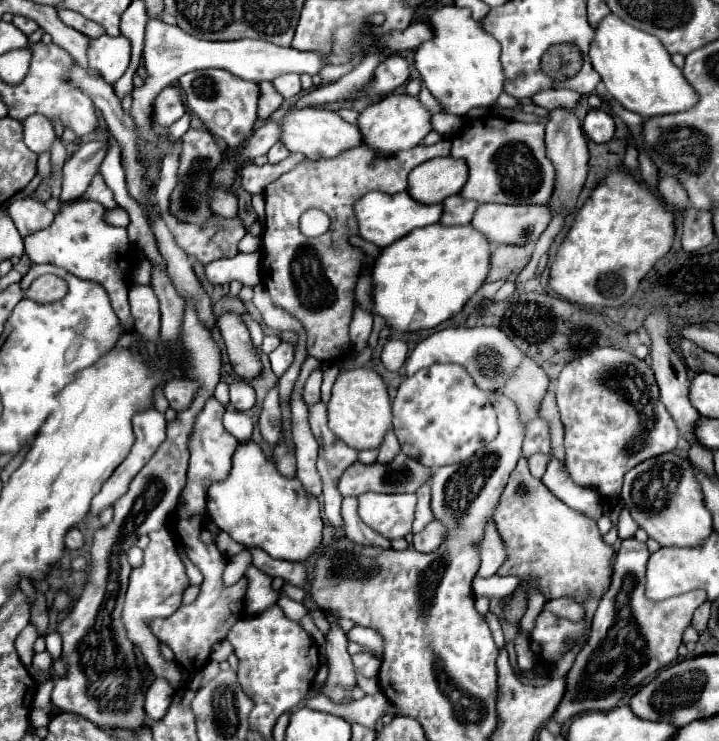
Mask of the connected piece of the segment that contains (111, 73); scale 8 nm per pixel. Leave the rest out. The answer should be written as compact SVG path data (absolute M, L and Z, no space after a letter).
M108 34L94 38L90 40L88 60L90 66L96 68L106 82L116 84L116 80L126 72L130 62L130 40L122 34L116 38Z

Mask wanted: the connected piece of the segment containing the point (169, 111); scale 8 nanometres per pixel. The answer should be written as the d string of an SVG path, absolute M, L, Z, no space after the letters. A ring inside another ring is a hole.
M166 86L162 94L154 100L154 124L174 124L184 114L184 106L180 102L180 94L174 86Z

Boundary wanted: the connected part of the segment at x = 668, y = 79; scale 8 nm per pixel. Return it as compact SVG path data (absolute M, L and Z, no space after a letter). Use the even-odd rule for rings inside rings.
M610 14L610 18L604 18L596 32L594 32L594 40L590 44L590 60L594 70L600 74L606 92L622 104L622 108L640 114L642 118L654 118L654 116L662 116L662 114L674 114L674 112L682 112L688 110L690 106L698 104L698 92L686 82L686 78L682 78L682 70L676 68L670 60L670 54L666 52L666 48L662 46L662 42L658 42L658 38L654 38L652 34L644 34L642 30L622 22L618 16Z

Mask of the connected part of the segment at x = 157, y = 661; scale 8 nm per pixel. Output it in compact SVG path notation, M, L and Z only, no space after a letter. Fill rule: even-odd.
M166 528L158 530L158 532L150 532L150 544L144 550L144 562L140 568L134 568L130 574L130 586L126 592L126 602L124 602L124 612L122 612L122 620L126 624L126 632L128 638L140 648L140 652L144 654L148 666L152 668L152 672L156 676L164 676L170 680L170 684L178 690L184 684L186 678L186 670L182 666L178 666L176 662L166 662L160 656L158 650L158 638L152 636L148 622L154 618L166 618L170 614L174 614L180 604L182 604L182 592L188 586L188 576L184 570L182 560L176 554L176 542L174 542L174 534Z

